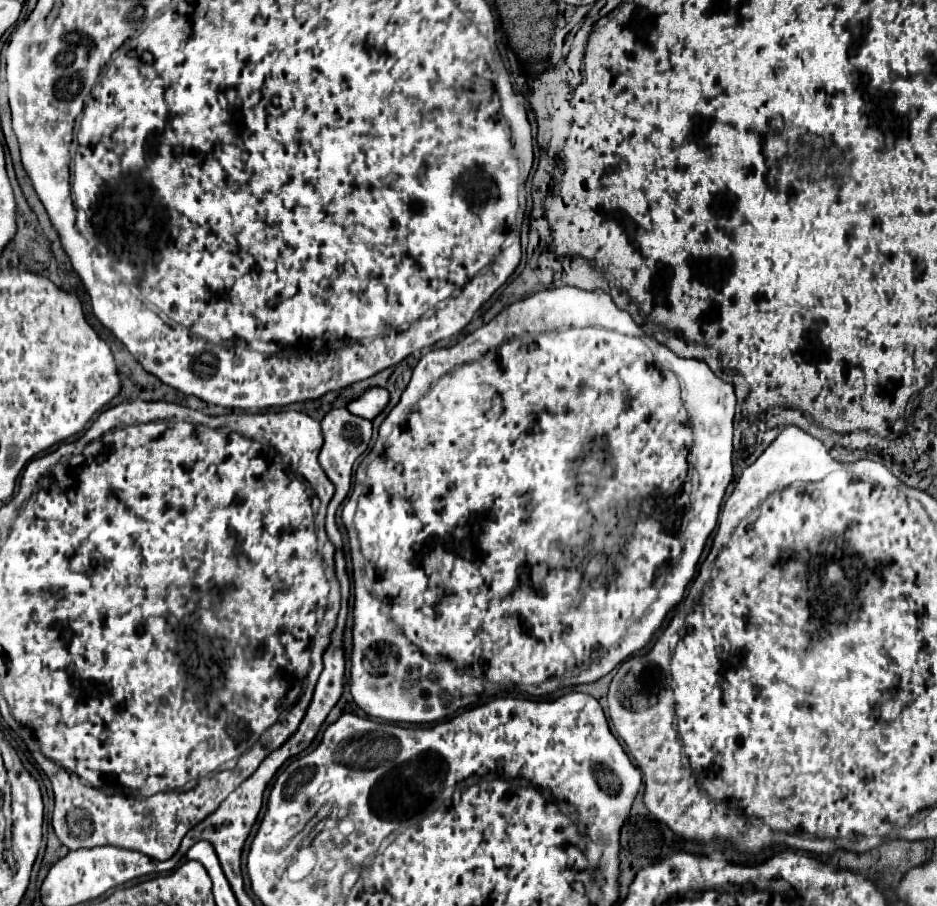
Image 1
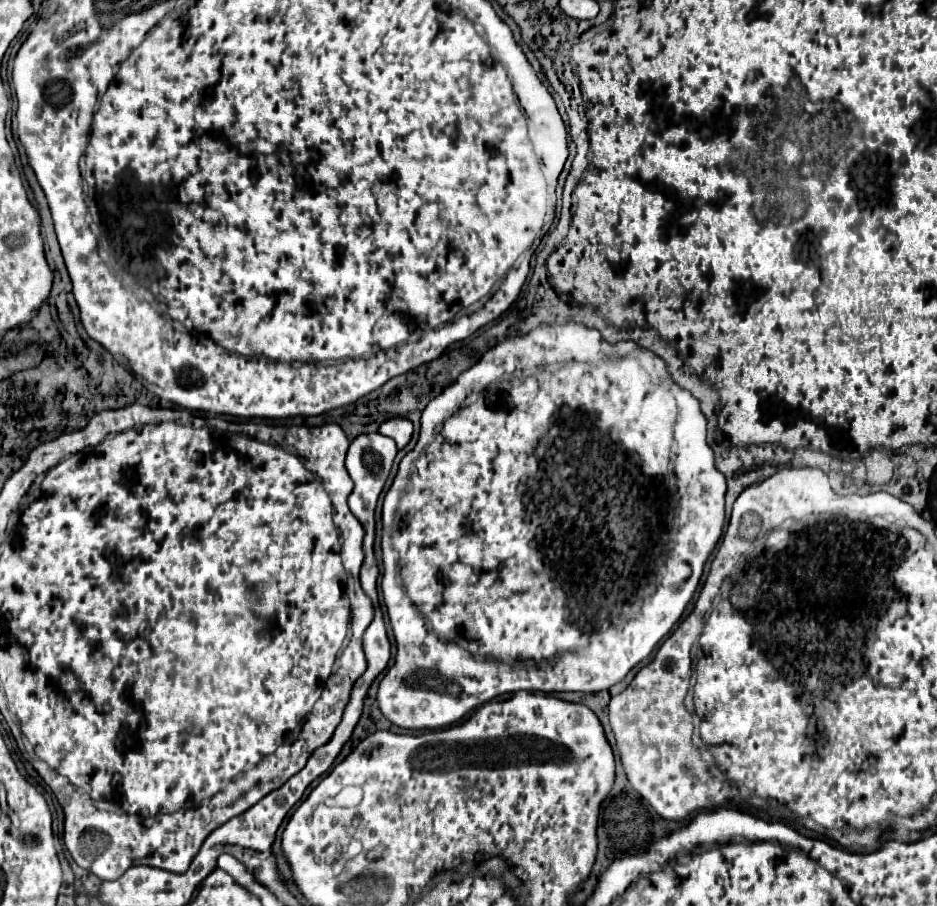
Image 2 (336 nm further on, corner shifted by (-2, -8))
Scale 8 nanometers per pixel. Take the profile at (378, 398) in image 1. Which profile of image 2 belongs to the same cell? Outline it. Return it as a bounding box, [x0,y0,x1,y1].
[378,417,412,449]

